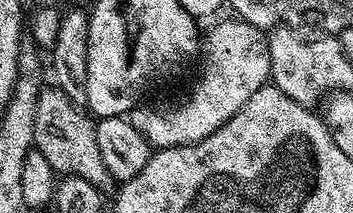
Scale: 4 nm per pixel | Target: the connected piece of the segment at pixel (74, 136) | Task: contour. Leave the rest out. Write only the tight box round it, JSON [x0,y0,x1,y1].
[34,86,112,189]

